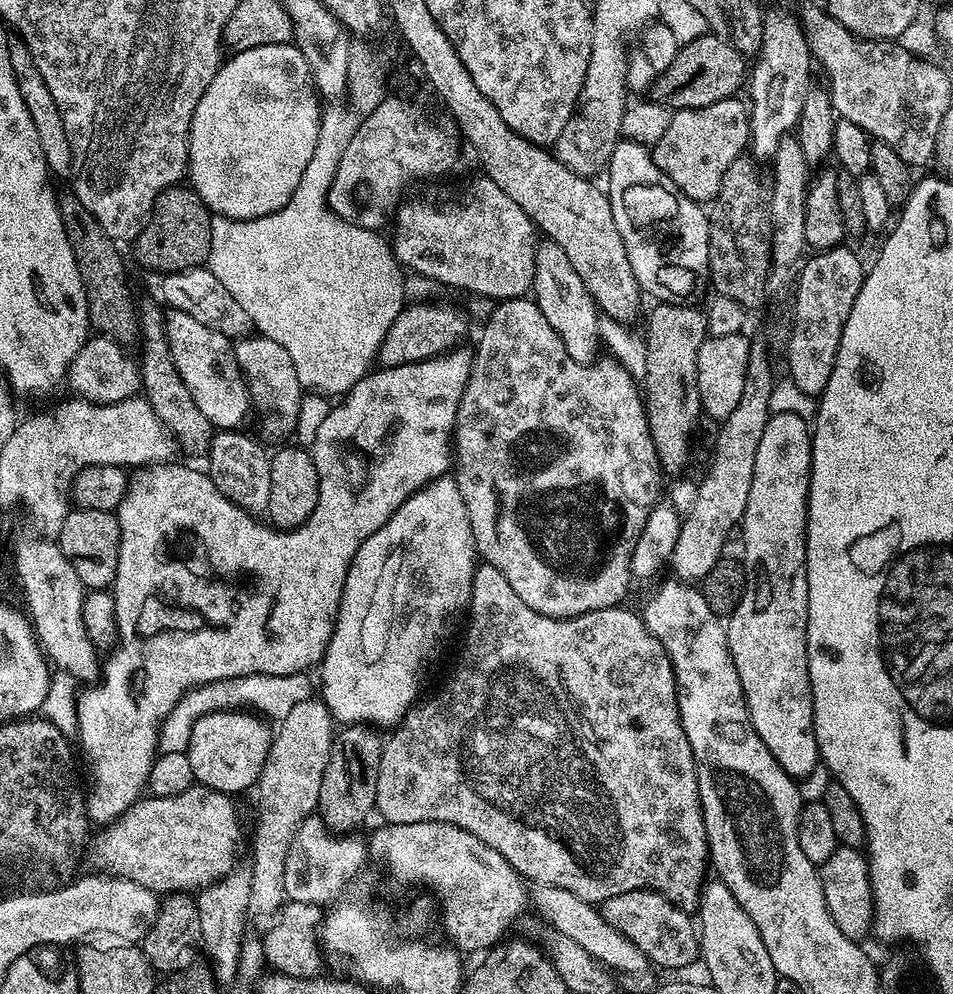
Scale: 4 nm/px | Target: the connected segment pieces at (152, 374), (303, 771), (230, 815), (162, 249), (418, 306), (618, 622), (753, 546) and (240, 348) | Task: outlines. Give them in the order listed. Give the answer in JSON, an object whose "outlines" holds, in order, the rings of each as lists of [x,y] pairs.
{"outlines":[[[[141,299],[138,304],[140,321],[138,344],[139,348],[141,347],[138,363],[142,395],[150,402],[154,414],[158,414],[158,422],[162,422],[162,426],[166,426],[168,433],[176,439],[179,451],[189,452],[192,456],[200,452],[201,455],[207,453],[208,447],[212,445],[214,429],[210,418],[206,418],[206,414],[198,410],[194,398],[190,398],[190,390],[186,390],[186,382],[182,382],[178,366],[174,366],[174,354],[170,354],[170,342],[164,325],[166,312],[155,299],[153,300]]],[[[313,698],[299,702],[275,729],[262,774],[254,785],[256,833],[252,836],[249,917],[271,918],[286,903],[286,850],[301,821],[313,815],[319,806],[322,774],[333,744],[332,727],[332,711],[324,705],[323,699]]],[[[199,786],[182,790],[182,794],[174,794],[170,798],[149,795],[137,800],[111,824],[97,831],[100,833],[96,837],[91,837],[86,848],[88,860],[92,863],[91,871],[117,876],[120,880],[138,882],[138,886],[146,886],[157,894],[191,893],[193,890],[208,887],[237,867],[236,855],[240,852],[240,816],[236,813],[236,804],[232,800],[235,799],[229,793]]],[[[177,186],[166,189],[162,194],[158,194],[152,207],[152,215],[134,242],[141,266],[153,268],[156,274],[163,274],[207,265],[213,223],[213,213],[208,211],[208,207],[200,201],[191,187]]],[[[409,303],[398,314],[398,318],[394,318],[394,326],[386,330],[386,338],[382,338],[382,346],[376,355],[380,368],[397,368],[403,364],[413,364],[442,356],[463,341],[460,339],[468,332],[469,317],[466,312],[464,317],[463,310],[455,308],[452,304],[432,303]]],[[[481,563],[474,574],[472,597],[466,613],[468,629],[464,632],[460,669],[445,682],[444,689],[429,704],[420,702],[413,706],[391,729],[392,737],[383,741],[375,804],[375,811],[381,816],[379,819],[389,824],[429,820],[458,826],[486,842],[486,846],[498,850],[498,854],[502,854],[502,858],[506,858],[506,862],[510,862],[513,870],[525,881],[532,880],[533,885],[558,886],[593,906],[630,890],[650,890],[662,894],[683,912],[695,913],[700,902],[700,889],[706,883],[704,867],[709,867],[710,853],[694,754],[690,742],[686,742],[686,730],[682,730],[676,701],[676,679],[668,651],[644,624],[643,615],[624,607],[590,610],[564,620],[538,614],[530,610],[518,594],[514,594],[502,570]]],[[[778,413],[768,417],[766,430],[762,430],[762,443],[758,445],[758,455],[754,457],[754,482],[750,482],[750,498],[746,502],[742,529],[744,528],[744,552],[742,563],[744,575],[748,577],[748,584],[744,587],[742,598],[738,602],[736,611],[727,617],[728,645],[730,658],[734,658],[734,666],[738,670],[738,678],[742,682],[744,701],[748,704],[748,717],[762,742],[774,754],[774,758],[782,766],[787,776],[801,778],[808,776],[815,770],[820,760],[820,751],[816,745],[814,734],[814,706],[812,705],[812,687],[810,686],[810,670],[808,669],[808,571],[806,570],[806,538],[808,537],[808,487],[812,473],[812,429],[809,421],[798,414]]],[[[259,334],[241,336],[235,341],[236,361],[244,380],[248,383],[248,395],[253,409],[256,408],[264,417],[260,420],[260,428],[272,440],[280,440],[288,436],[296,428],[296,419],[300,416],[300,395],[302,389],[298,382],[298,373],[294,370],[294,361],[290,354],[274,338],[266,338]]]]}

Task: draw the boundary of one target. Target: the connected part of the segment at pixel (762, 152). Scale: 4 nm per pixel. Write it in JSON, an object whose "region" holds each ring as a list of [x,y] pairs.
{"region":[[[768,12],[764,16],[762,46],[754,63],[746,80],[750,101],[750,152],[757,161],[768,162],[776,155],[785,136],[799,124],[802,102],[806,102],[808,89],[814,84],[812,52],[808,49],[804,28],[793,13],[791,16],[788,12]]]}

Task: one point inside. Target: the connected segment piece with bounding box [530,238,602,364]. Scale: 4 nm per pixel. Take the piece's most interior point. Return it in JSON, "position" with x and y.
{"position":[559,293]}

